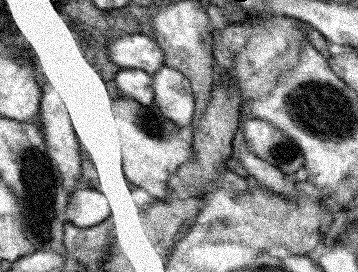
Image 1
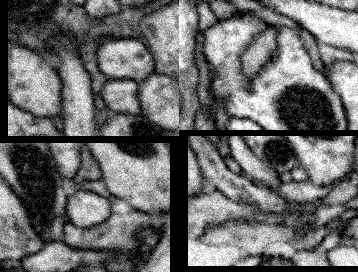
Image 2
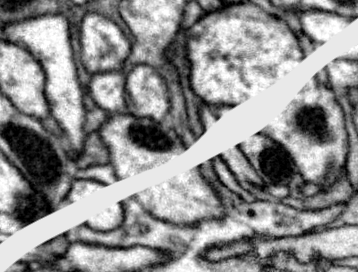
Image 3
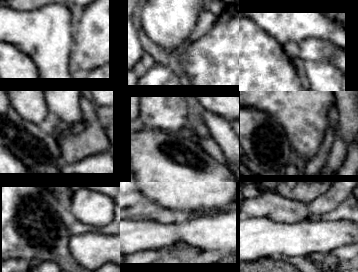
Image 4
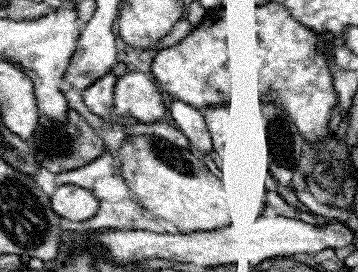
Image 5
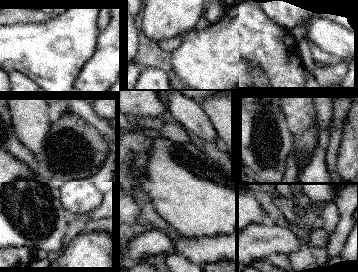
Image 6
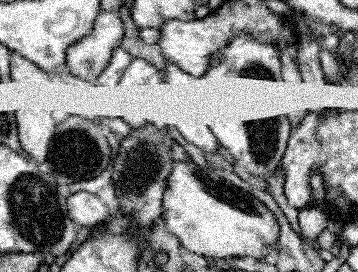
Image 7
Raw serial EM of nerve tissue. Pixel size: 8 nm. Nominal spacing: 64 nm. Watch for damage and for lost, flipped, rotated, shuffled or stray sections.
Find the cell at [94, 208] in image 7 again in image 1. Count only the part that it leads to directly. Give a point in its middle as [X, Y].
[92, 208]

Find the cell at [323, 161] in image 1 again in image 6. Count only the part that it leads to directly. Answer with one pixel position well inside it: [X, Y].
[213, 62]

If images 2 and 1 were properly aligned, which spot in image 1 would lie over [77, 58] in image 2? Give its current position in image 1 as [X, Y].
[86, 49]

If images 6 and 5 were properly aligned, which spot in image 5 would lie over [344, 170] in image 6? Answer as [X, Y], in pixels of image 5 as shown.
[352, 162]

